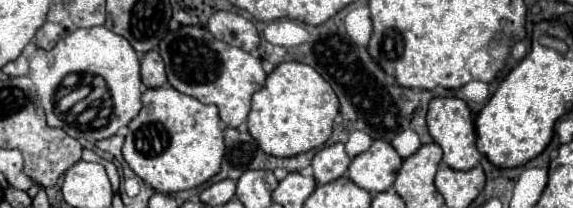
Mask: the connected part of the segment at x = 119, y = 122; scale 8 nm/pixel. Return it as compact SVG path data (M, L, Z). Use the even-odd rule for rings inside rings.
M93 26L93 28L79 28L73 34L61 38L57 46L49 52L45 50L35 50L33 56L29 58L29 78L35 84L35 90L39 94L39 100L47 112L47 124L55 128L63 128L65 132L71 130L67 122L63 122L55 114L55 93L61 86L63 78L67 74L90 74L104 78L106 87L110 89L113 108L111 108L111 118L107 118L107 126L99 128L99 140L109 138L117 134L119 128L127 126L141 110L141 78L139 78L139 58L133 50L133 46L119 34L107 30L105 26Z

